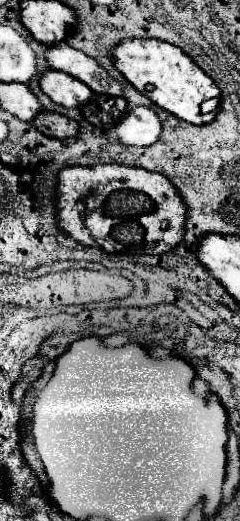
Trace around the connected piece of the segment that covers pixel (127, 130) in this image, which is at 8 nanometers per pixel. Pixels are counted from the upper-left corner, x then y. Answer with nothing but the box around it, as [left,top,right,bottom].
[116,106,162,146]

